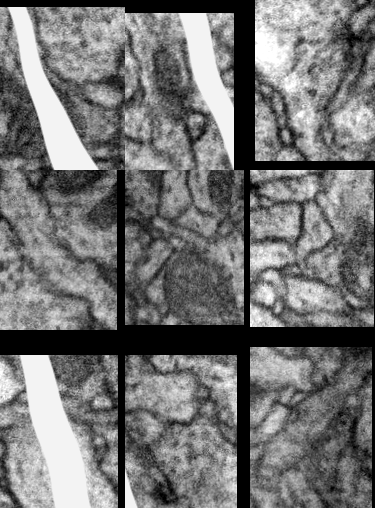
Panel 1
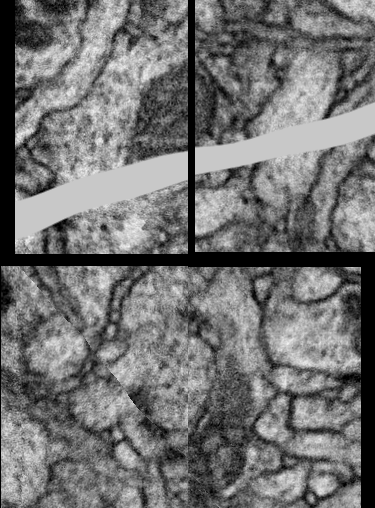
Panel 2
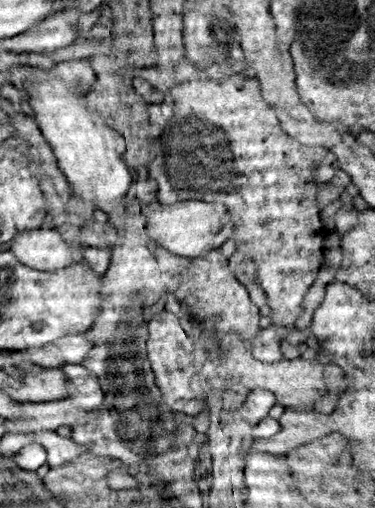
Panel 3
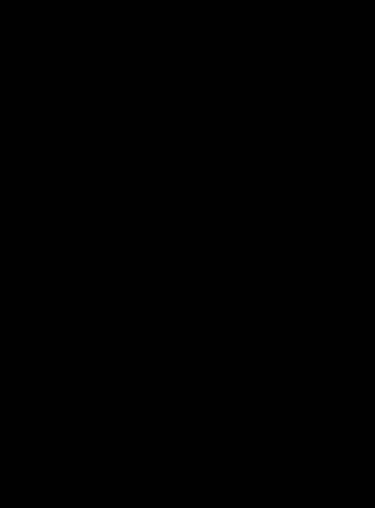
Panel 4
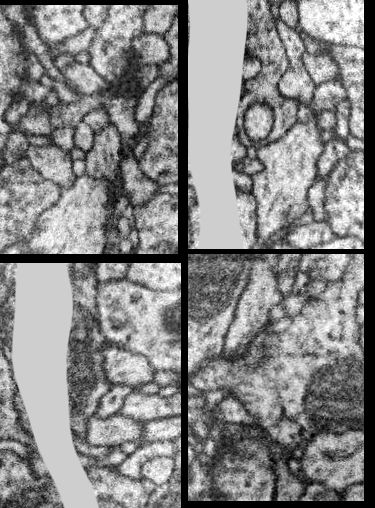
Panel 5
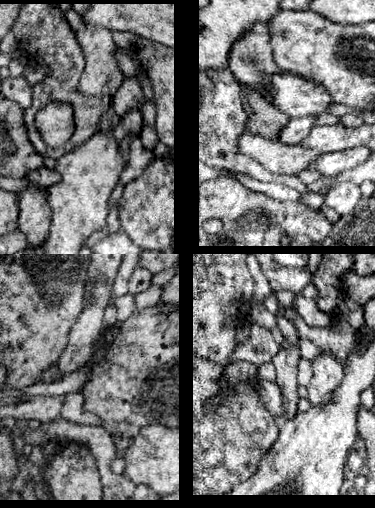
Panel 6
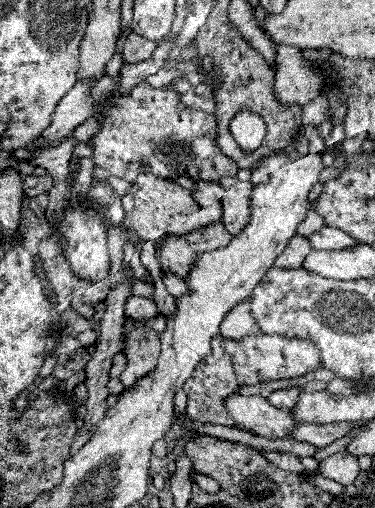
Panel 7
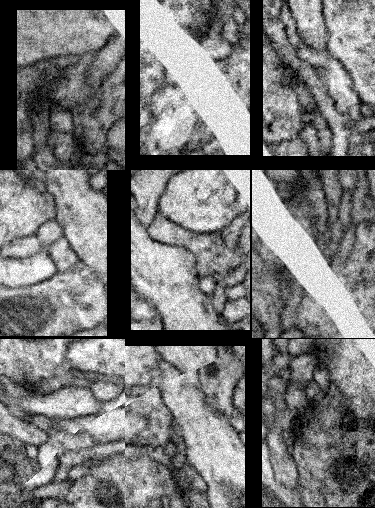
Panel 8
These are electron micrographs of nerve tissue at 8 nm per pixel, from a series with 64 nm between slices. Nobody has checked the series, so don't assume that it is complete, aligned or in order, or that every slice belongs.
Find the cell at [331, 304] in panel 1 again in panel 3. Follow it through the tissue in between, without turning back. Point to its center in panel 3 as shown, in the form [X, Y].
[60, 451]

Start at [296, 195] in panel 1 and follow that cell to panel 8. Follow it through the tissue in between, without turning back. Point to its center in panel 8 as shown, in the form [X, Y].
[126, 360]

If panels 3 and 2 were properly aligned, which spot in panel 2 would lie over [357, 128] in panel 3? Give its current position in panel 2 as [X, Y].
[22, 91]

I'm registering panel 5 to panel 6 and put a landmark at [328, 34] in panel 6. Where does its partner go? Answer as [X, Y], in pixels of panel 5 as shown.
[144, 300]

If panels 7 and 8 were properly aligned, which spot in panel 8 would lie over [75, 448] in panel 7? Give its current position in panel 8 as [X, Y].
[293, 474]

